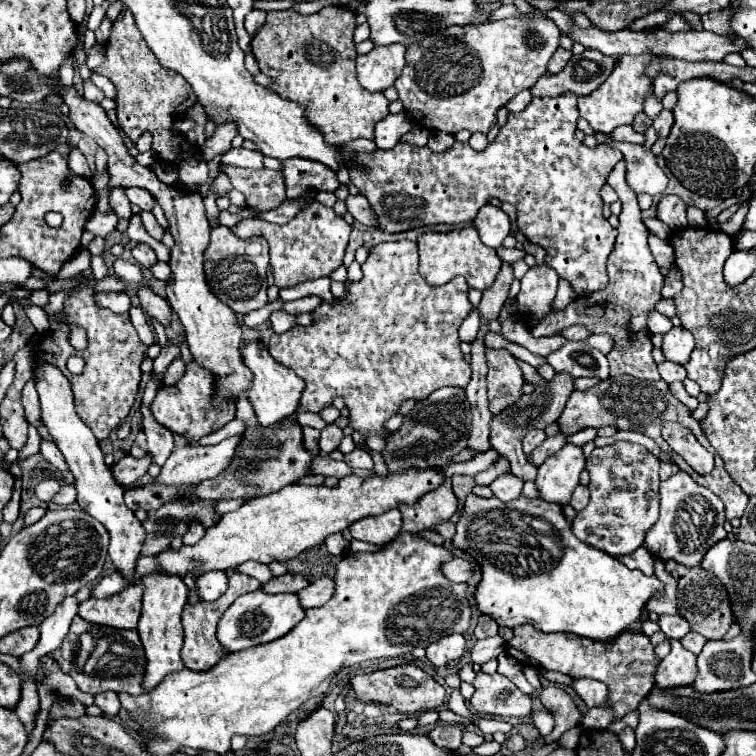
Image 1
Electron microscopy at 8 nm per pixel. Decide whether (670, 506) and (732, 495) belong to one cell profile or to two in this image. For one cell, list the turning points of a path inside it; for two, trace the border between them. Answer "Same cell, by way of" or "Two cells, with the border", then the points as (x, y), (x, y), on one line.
Two cells, with the border (677, 469), (688, 473), (701, 487), (710, 489), (721, 499), (725, 508), (726, 520)

